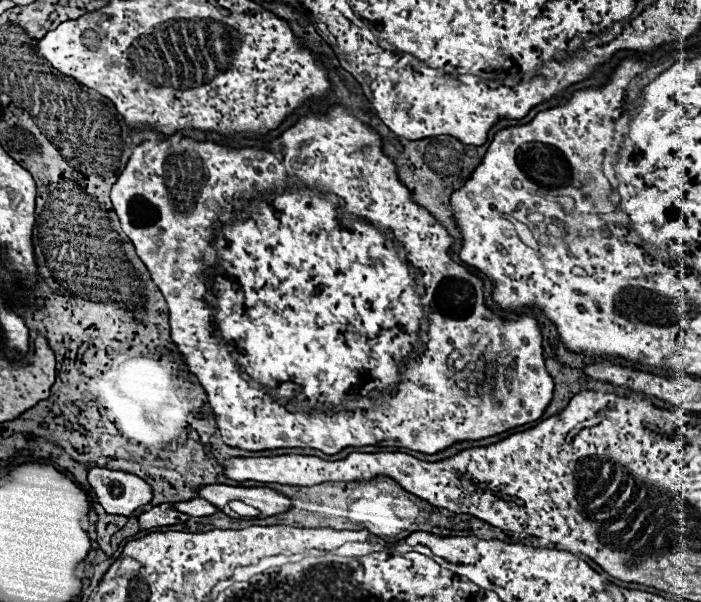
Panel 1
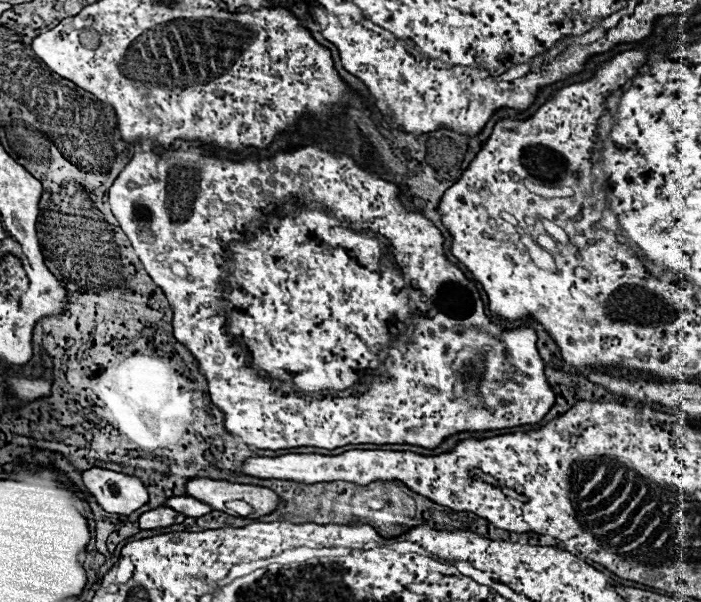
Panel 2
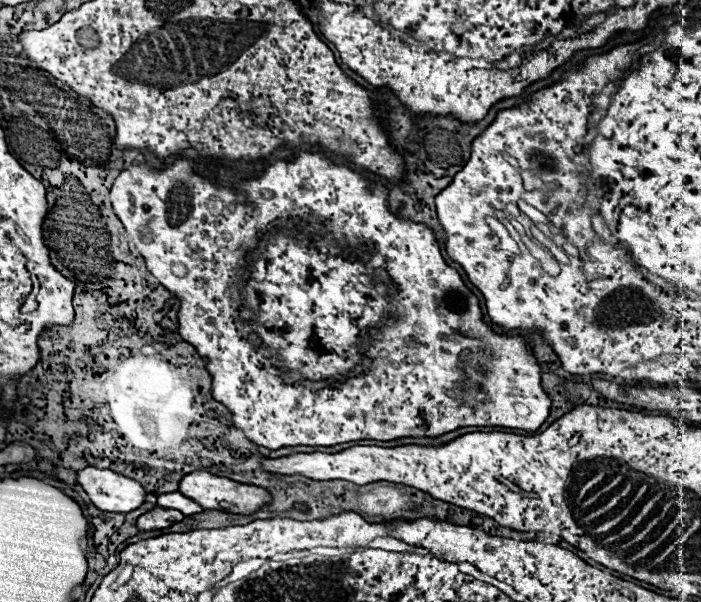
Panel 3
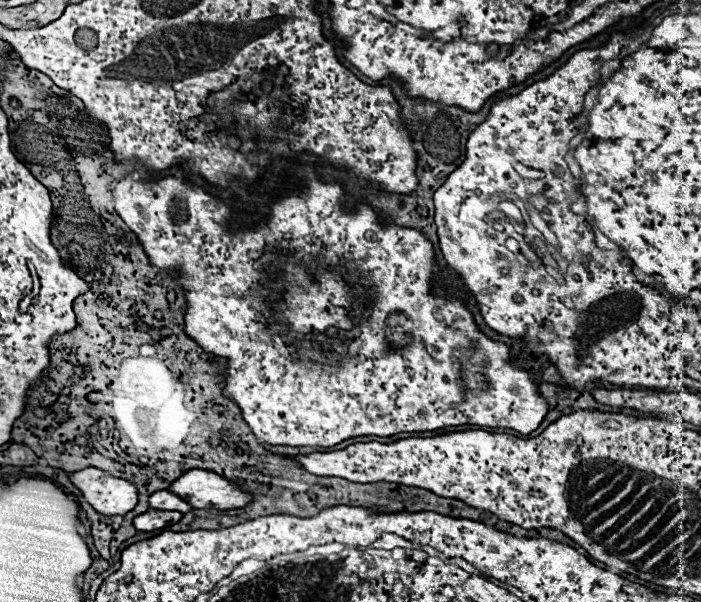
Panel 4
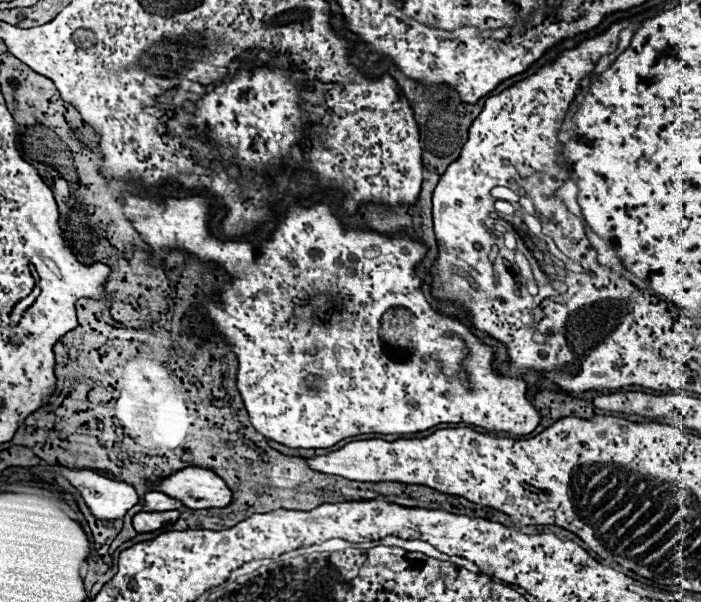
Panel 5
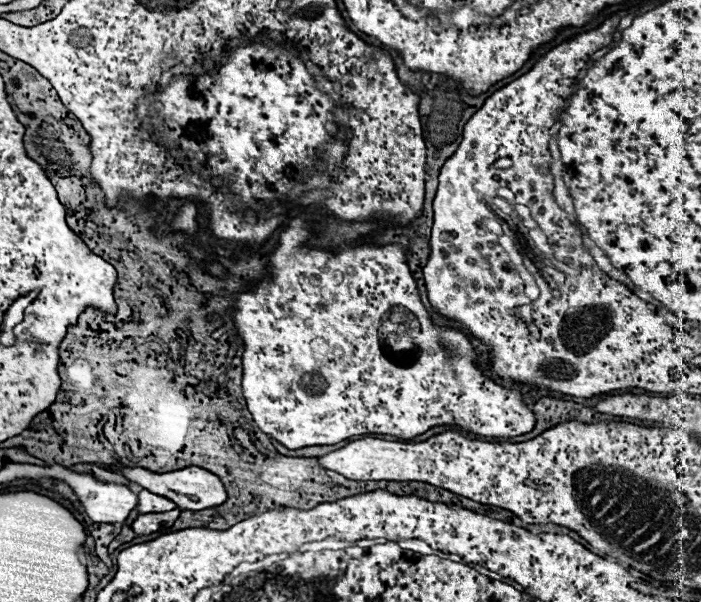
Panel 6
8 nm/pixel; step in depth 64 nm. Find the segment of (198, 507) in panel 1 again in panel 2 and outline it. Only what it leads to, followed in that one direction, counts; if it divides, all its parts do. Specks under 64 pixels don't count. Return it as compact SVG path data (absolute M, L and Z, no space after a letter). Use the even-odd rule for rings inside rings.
M174 496L174 498L168 498L164 504L170 506L172 510L178 510L180 514L190 516L190 518L198 518L202 514L212 512L210 506L206 506L204 502L198 502L196 498L190 498L190 496Z

